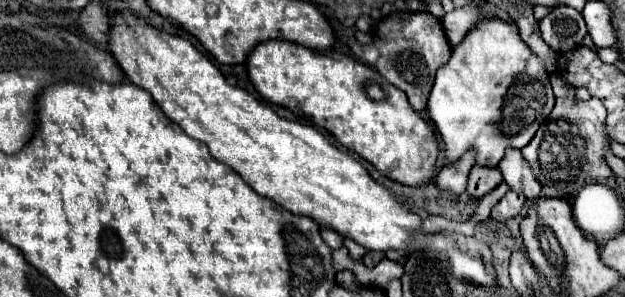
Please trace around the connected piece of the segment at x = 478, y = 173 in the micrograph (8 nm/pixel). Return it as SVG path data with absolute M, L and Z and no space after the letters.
M474 166L470 170L470 176L468 176L468 186L466 186L466 192L470 198L476 198L480 200L484 194L492 192L496 186L500 186L502 182L502 174L500 170L484 170L480 166Z

